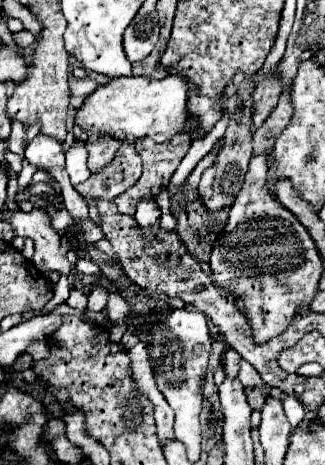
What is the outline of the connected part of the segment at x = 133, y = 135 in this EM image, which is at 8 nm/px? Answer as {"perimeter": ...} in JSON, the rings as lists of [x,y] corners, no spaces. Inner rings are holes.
{"perimeter":[[[121,76],[113,78],[95,92],[91,92],[75,112],[75,124],[91,134],[109,134],[115,140],[137,142],[141,138],[151,138],[155,142],[165,142],[179,132],[189,132],[197,126],[187,114],[187,90],[195,88],[191,80],[183,76],[167,76],[163,80]]]}

